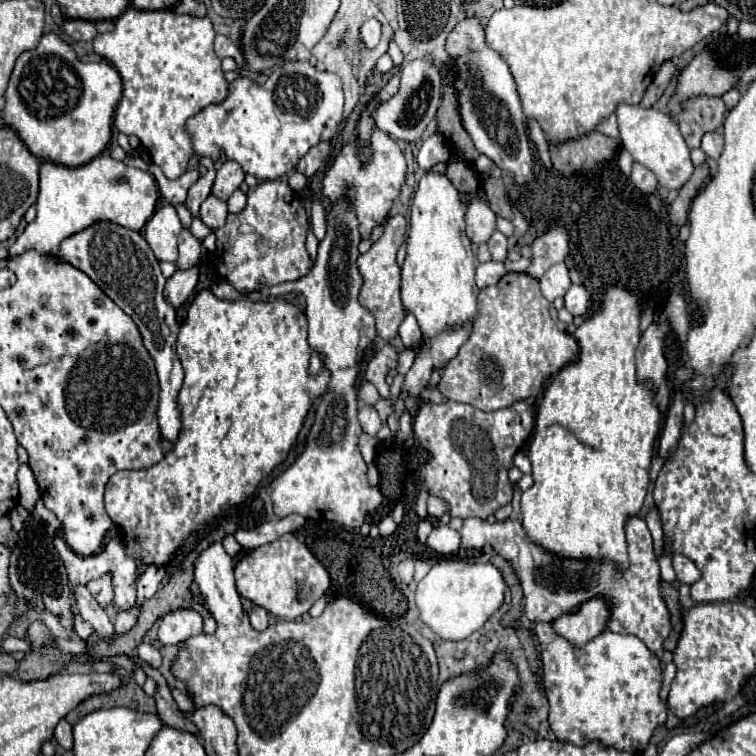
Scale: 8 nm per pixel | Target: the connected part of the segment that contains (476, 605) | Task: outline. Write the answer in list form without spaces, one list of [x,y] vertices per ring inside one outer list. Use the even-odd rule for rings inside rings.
[[[441,560],[431,566],[427,576],[417,584],[415,604],[419,618],[443,640],[465,640],[469,634],[479,630],[483,622],[503,604],[505,580],[503,574],[493,564],[467,564],[463,560]]]

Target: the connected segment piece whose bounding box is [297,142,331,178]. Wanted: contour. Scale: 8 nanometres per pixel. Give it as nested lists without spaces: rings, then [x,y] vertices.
[[[321,142],[321,144],[313,146],[313,150],[309,150],[309,154],[305,154],[305,158],[301,158],[301,162],[297,164],[297,172],[311,178],[323,166],[323,162],[327,160],[329,150],[331,150],[329,142]]]

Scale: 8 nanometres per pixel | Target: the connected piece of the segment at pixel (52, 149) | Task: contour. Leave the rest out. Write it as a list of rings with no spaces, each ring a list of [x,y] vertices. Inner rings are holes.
[[[55,32],[43,34],[39,46],[17,58],[7,92],[1,118],[7,128],[15,130],[29,152],[39,160],[51,160],[63,166],[83,166],[97,158],[111,140],[111,122],[115,106],[121,98],[121,76],[109,62],[81,62],[71,44],[61,40]]]

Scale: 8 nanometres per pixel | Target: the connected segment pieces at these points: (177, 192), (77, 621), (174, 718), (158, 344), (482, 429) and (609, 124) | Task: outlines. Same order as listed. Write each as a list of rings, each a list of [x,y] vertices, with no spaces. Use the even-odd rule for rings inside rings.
[[[141,160],[141,164],[139,164],[139,168],[151,172],[151,174],[155,176],[159,194],[161,194],[161,198],[163,198],[167,204],[183,204],[185,198],[187,198],[189,186],[193,186],[193,182],[197,182],[197,178],[199,178],[199,172],[197,172],[197,170],[189,170],[189,172],[185,172],[183,176],[179,176],[177,180],[167,180],[167,178],[161,174],[161,170],[157,170],[157,166],[147,164],[147,162],[143,162],[143,160]]]
[[[75,612],[73,614],[73,630],[75,630],[75,634],[81,638],[81,640],[87,640],[91,634],[93,634],[93,628]]]
[[[133,656],[133,660],[145,668],[147,676],[151,676],[151,678],[157,680],[157,686],[159,686],[159,688],[157,688],[157,694],[155,694],[155,702],[157,702],[157,714],[159,714],[159,718],[161,718],[167,726],[171,726],[171,728],[175,728],[175,730],[183,730],[183,732],[189,732],[189,734],[199,736],[197,726],[177,708],[177,704],[175,704],[175,700],[173,700],[173,696],[171,696],[171,692],[169,692],[169,688],[167,688],[165,678],[161,676],[161,672],[155,670],[155,668],[151,668],[151,666],[147,666],[147,664],[141,662],[137,656]]]
[[[97,222],[83,232],[77,232],[61,242],[59,248],[59,260],[69,262],[71,266],[85,272],[125,314],[133,318],[137,324],[143,344],[149,350],[149,354],[155,360],[157,376],[161,382],[161,394],[159,394],[159,428],[163,438],[175,442],[177,434],[181,430],[181,416],[177,410],[177,394],[181,390],[183,382],[183,370],[177,362],[175,354],[175,342],[177,342],[177,320],[175,320],[175,308],[169,306],[163,298],[163,286],[165,278],[161,274],[159,262],[145,242],[145,238],[129,228],[111,224],[111,222]]]
[[[525,400],[495,410],[481,412],[461,402],[425,402],[413,418],[413,434],[431,458],[421,466],[421,478],[429,494],[441,498],[449,506],[449,514],[457,518],[487,518],[501,506],[511,502],[513,486],[507,478],[513,456],[529,438],[535,426],[535,412]]]
[[[611,114],[605,122],[601,122],[599,124],[599,128],[597,128],[601,134],[605,134],[605,136],[611,136],[611,138],[617,138],[619,136],[619,130],[617,130],[617,116],[615,114]]]

